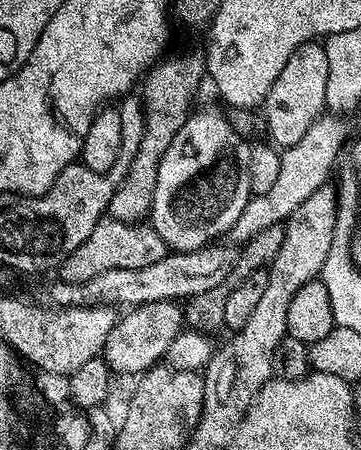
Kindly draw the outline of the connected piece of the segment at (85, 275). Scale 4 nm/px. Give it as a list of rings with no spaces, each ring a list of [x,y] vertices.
[[[107,214],[102,217],[100,222],[96,222],[92,234],[88,234],[88,238],[84,238],[84,242],[80,242],[80,246],[76,246],[76,250],[69,252],[62,260],[61,279],[68,284],[79,284],[88,282],[88,278],[96,278],[96,274],[104,274],[104,270],[140,270],[141,267],[149,266],[152,262],[159,262],[167,253],[164,238],[160,238],[160,234],[156,234],[153,224],[149,222],[125,224]]]

